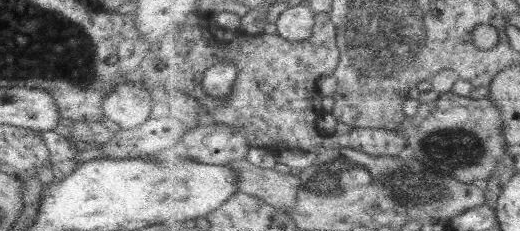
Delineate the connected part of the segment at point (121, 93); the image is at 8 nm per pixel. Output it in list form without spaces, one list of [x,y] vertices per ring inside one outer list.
[[[136,85],[116,86],[101,103],[104,118],[119,130],[134,129],[153,115],[154,97],[155,94]]]

